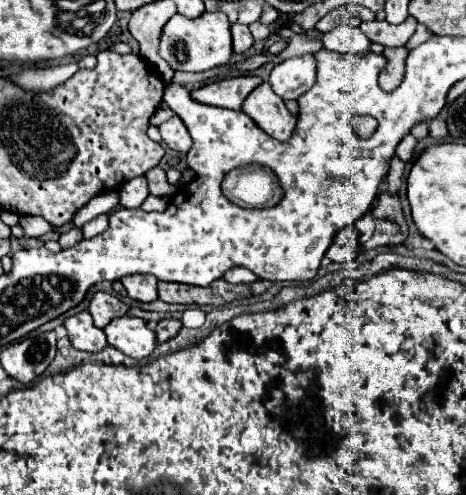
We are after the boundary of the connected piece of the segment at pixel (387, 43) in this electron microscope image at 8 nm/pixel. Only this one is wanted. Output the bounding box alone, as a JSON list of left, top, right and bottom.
[361,17,417,47]

